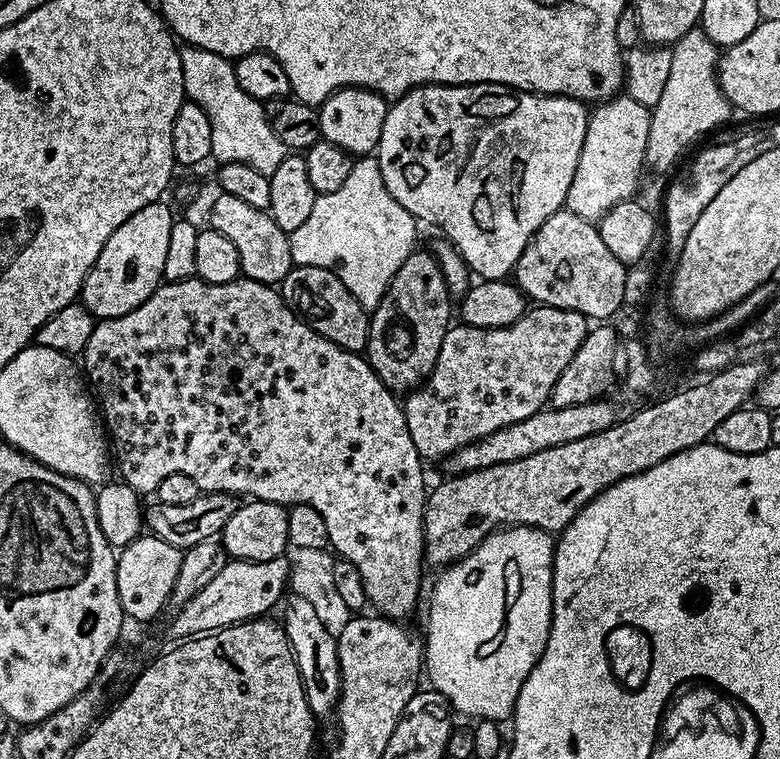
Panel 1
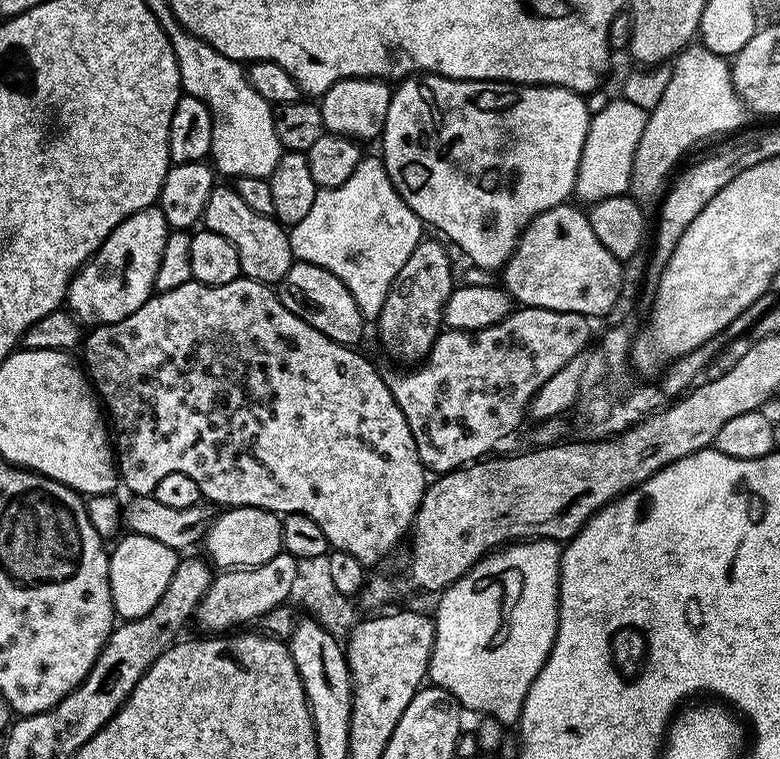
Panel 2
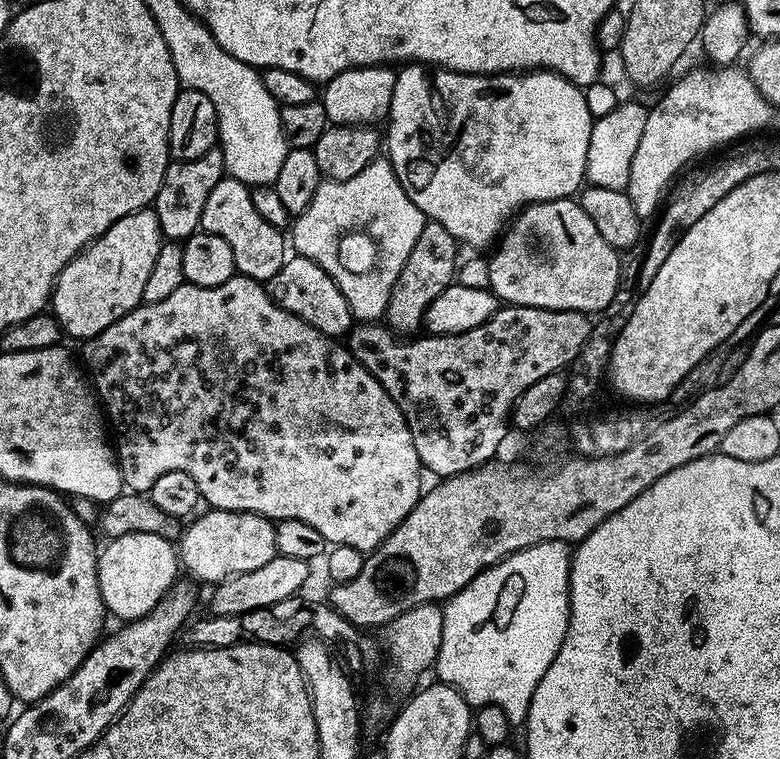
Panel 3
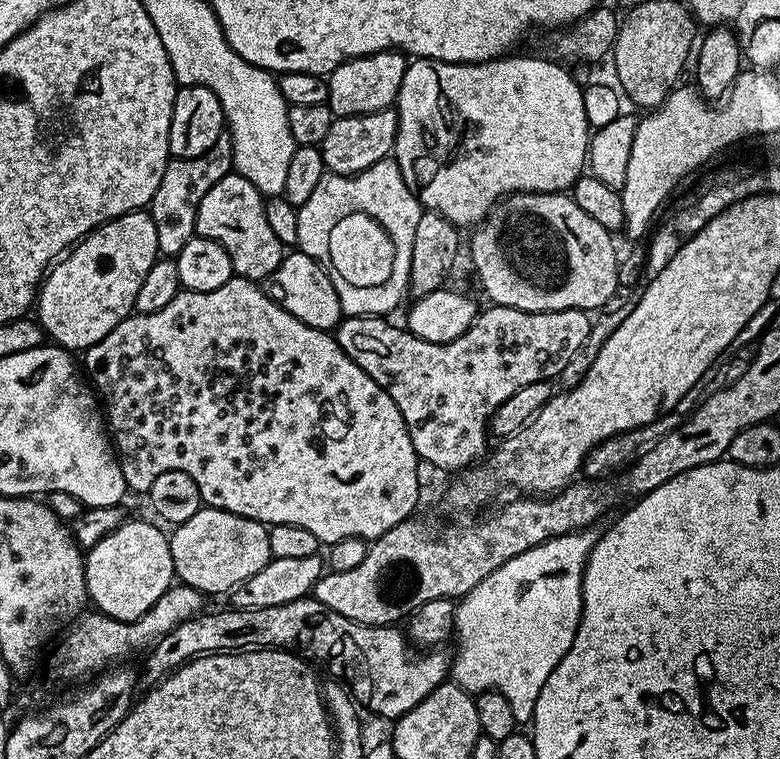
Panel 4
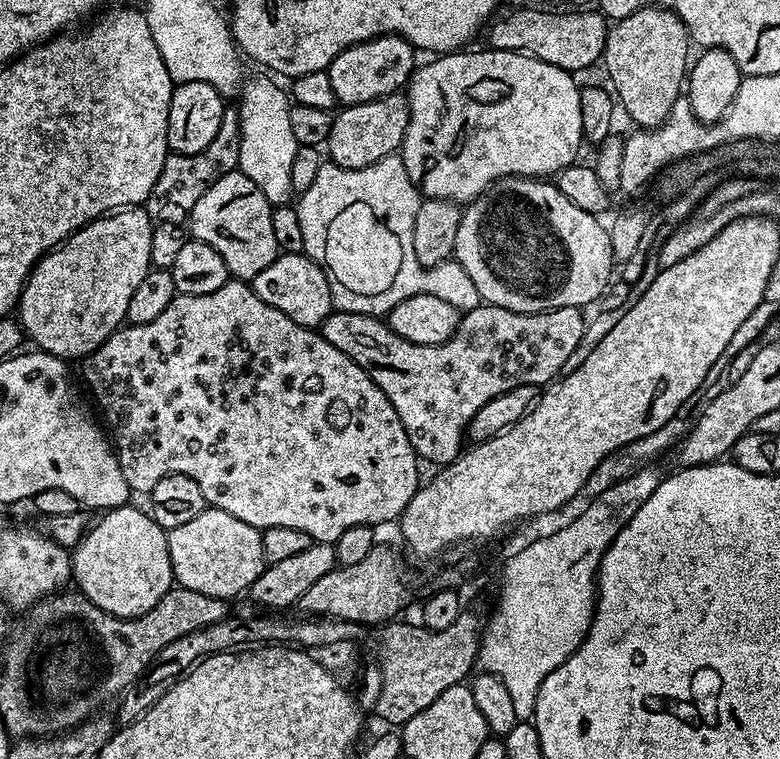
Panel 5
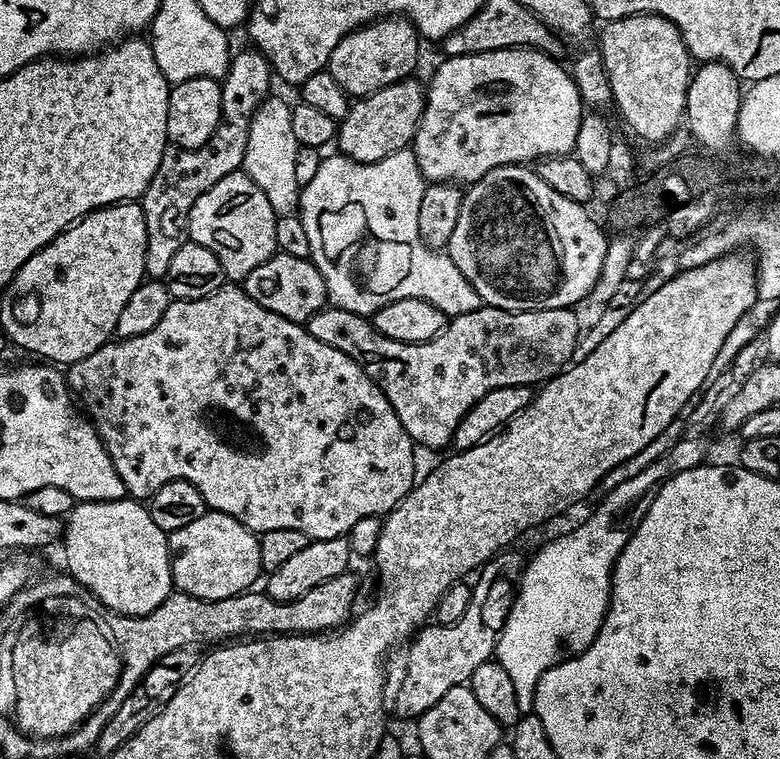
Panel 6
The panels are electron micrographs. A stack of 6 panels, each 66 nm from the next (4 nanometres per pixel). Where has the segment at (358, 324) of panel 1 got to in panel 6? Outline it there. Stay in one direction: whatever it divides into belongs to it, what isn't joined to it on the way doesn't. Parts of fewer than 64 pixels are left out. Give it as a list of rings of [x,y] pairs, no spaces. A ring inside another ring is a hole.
[[[281,251],[262,262],[262,266],[250,270],[242,281],[242,287],[246,295],[258,302],[258,306],[266,306],[266,310],[296,324],[307,325],[309,318],[329,303],[324,276],[311,259],[294,258]]]

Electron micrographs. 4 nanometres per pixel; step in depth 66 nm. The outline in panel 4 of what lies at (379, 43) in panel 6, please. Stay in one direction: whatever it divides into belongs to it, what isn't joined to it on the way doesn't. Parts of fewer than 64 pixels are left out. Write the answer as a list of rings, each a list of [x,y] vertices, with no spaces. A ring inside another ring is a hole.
[[[399,50],[378,52],[362,58],[340,61],[339,66],[326,76],[328,81],[327,105],[333,117],[357,116],[377,112],[383,108],[392,108],[408,65],[409,61],[405,53]]]

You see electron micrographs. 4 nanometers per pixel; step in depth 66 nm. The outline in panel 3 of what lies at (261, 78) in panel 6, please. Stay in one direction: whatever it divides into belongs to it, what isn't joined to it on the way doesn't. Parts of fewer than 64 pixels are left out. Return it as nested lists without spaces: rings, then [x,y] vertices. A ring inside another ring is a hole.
[[[219,146],[206,150],[206,154],[198,158],[172,160],[168,163],[166,174],[162,174],[162,186],[158,186],[154,201],[160,235],[165,241],[183,242],[201,231],[202,209],[206,207],[206,198],[210,198],[210,190],[214,190],[214,186],[218,186],[218,182],[225,176],[224,155]]]

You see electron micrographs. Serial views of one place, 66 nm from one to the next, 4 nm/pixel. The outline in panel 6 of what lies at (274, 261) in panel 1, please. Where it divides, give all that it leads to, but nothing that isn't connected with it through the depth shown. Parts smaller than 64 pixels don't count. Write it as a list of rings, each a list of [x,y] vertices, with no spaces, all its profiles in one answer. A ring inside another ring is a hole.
[[[244,171],[226,174],[198,202],[194,202],[194,210],[190,210],[188,219],[189,241],[198,246],[206,246],[218,262],[222,262],[225,277],[232,282],[242,282],[250,270],[262,266],[278,249],[274,238],[274,226],[277,214],[266,202],[266,194],[254,186]]]

